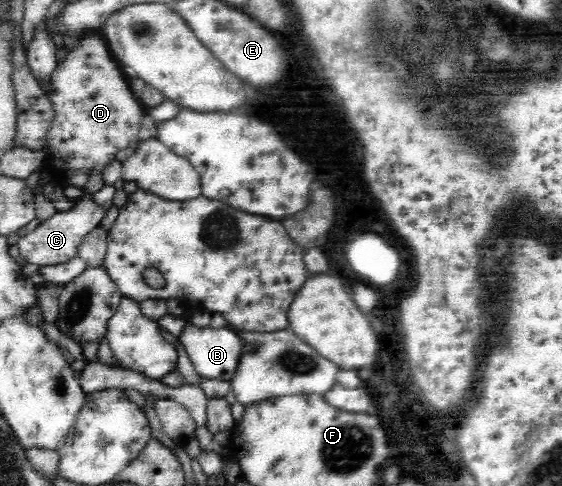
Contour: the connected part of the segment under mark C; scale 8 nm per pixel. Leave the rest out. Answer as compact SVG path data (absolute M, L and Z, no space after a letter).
M91 196L80 198L76 205L67 211L57 211L46 221L21 238L16 240L19 256L25 263L30 265L58 265L66 263L72 257L78 256L77 246L90 230L100 226L100 221L105 216L108 209L100 207Z

